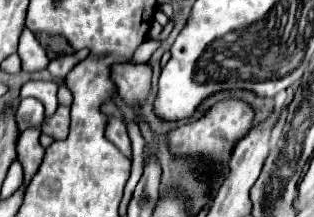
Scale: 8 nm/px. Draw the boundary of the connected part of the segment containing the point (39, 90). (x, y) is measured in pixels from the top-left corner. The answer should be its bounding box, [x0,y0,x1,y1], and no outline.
[21,80,57,114]

